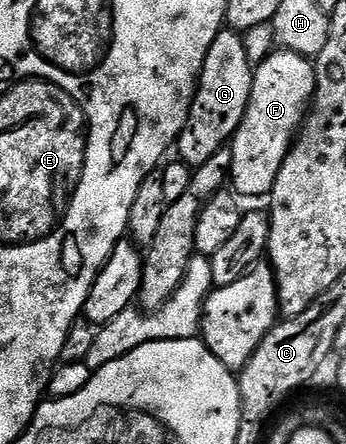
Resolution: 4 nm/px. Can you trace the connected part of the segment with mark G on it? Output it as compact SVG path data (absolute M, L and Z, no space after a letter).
M223 29L216 41L212 41L208 57L204 57L202 74L198 76L198 86L190 106L190 116L176 144L177 158L181 162L192 169L204 165L204 161L216 157L216 153L233 140L244 121L253 80L254 67L248 61L248 53L244 53L241 34L233 29Z

